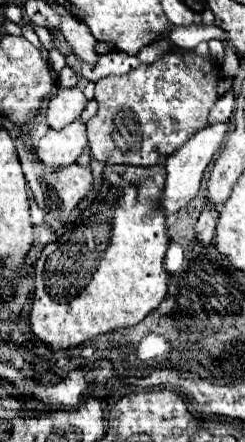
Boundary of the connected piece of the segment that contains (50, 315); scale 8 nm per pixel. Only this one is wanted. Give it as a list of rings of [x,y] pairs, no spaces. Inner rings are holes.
[[[163,161],[155,167],[117,167],[117,171],[113,171],[113,167],[105,167],[103,187],[93,201],[91,221],[85,225],[73,225],[57,243],[43,249],[35,265],[35,297],[29,321],[33,335],[49,349],[59,351],[79,347],[97,335],[133,327],[159,307],[169,281],[163,267],[169,239],[165,237],[165,215],[153,215],[153,211],[161,195],[165,175],[167,171]]]

